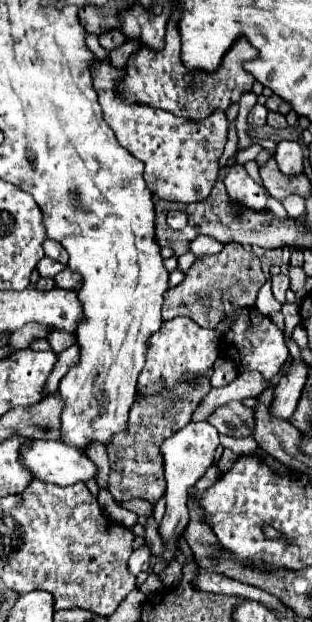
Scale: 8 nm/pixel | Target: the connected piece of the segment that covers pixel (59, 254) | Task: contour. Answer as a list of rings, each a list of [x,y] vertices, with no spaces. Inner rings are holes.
[[[50,238],[44,240],[44,254],[46,254],[48,258],[54,258],[54,260],[62,262],[62,264],[68,264],[68,252],[66,252],[66,248],[64,248],[60,242],[56,242],[56,240],[50,240]]]

